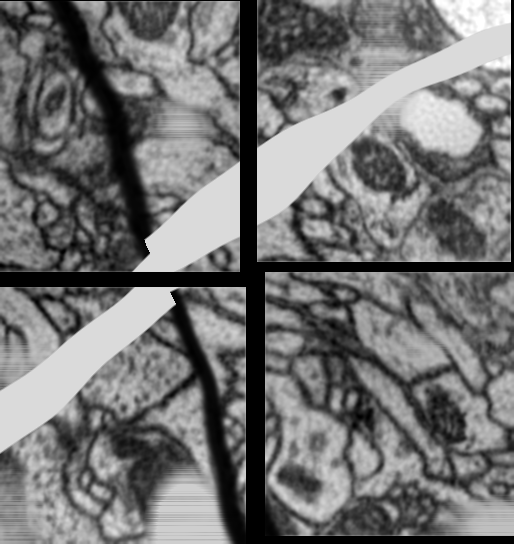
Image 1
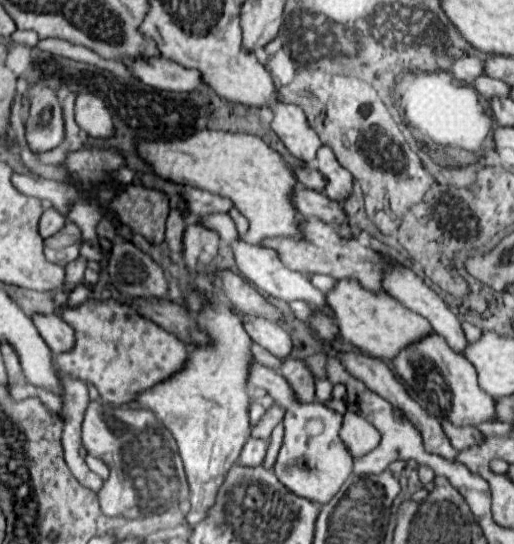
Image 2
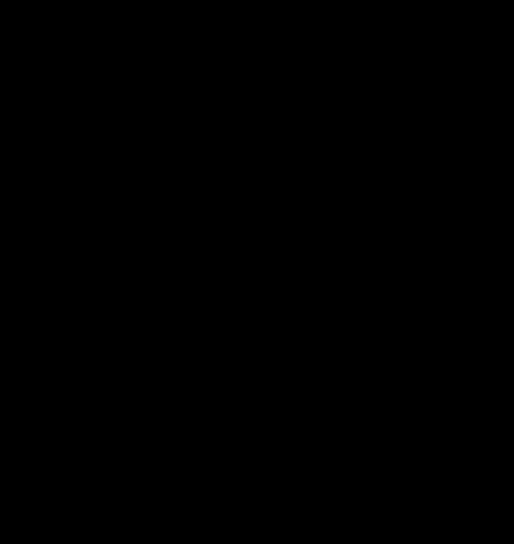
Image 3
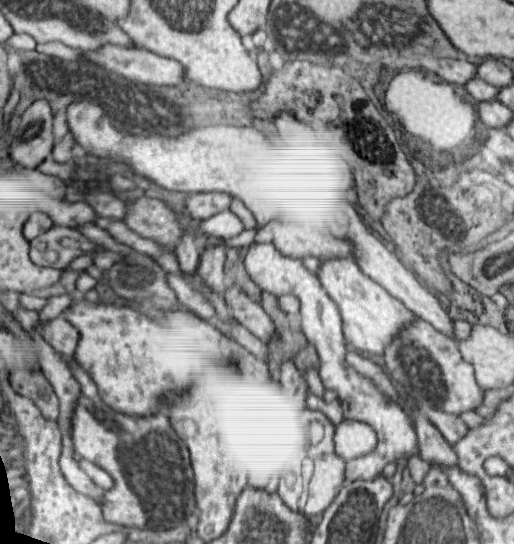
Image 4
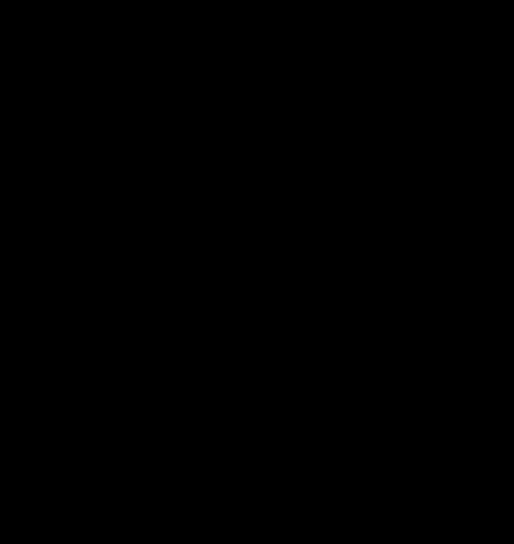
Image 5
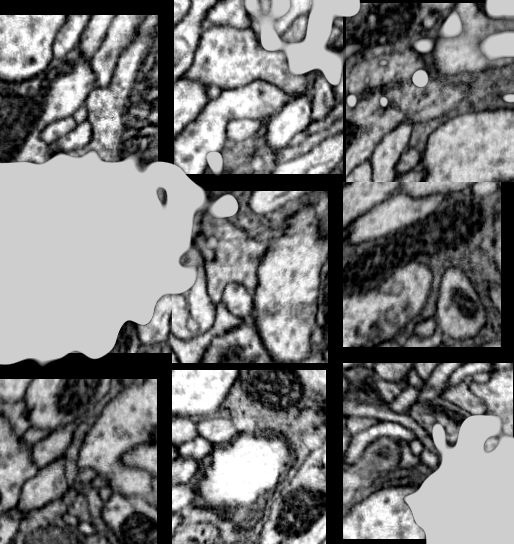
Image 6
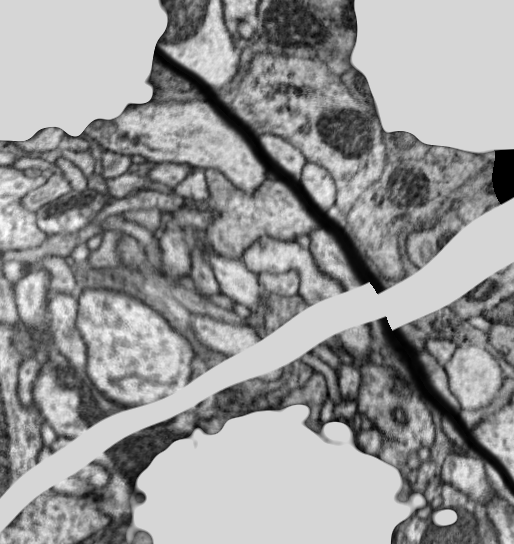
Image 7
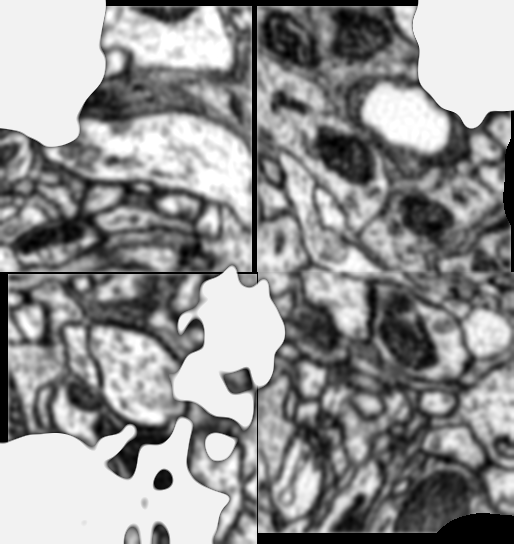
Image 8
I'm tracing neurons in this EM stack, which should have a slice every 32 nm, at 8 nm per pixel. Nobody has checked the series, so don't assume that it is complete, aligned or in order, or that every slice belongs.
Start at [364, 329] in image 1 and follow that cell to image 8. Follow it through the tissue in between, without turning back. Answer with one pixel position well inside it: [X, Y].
[345, 300]

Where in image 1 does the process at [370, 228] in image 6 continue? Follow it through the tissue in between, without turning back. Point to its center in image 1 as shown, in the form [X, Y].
[126, 83]

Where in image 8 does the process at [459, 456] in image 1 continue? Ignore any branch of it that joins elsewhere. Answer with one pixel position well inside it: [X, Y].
[435, 403]

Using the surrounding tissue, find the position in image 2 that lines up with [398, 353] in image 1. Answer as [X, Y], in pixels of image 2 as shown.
[382, 335]

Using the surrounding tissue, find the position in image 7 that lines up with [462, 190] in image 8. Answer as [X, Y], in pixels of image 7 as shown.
[442, 153]

